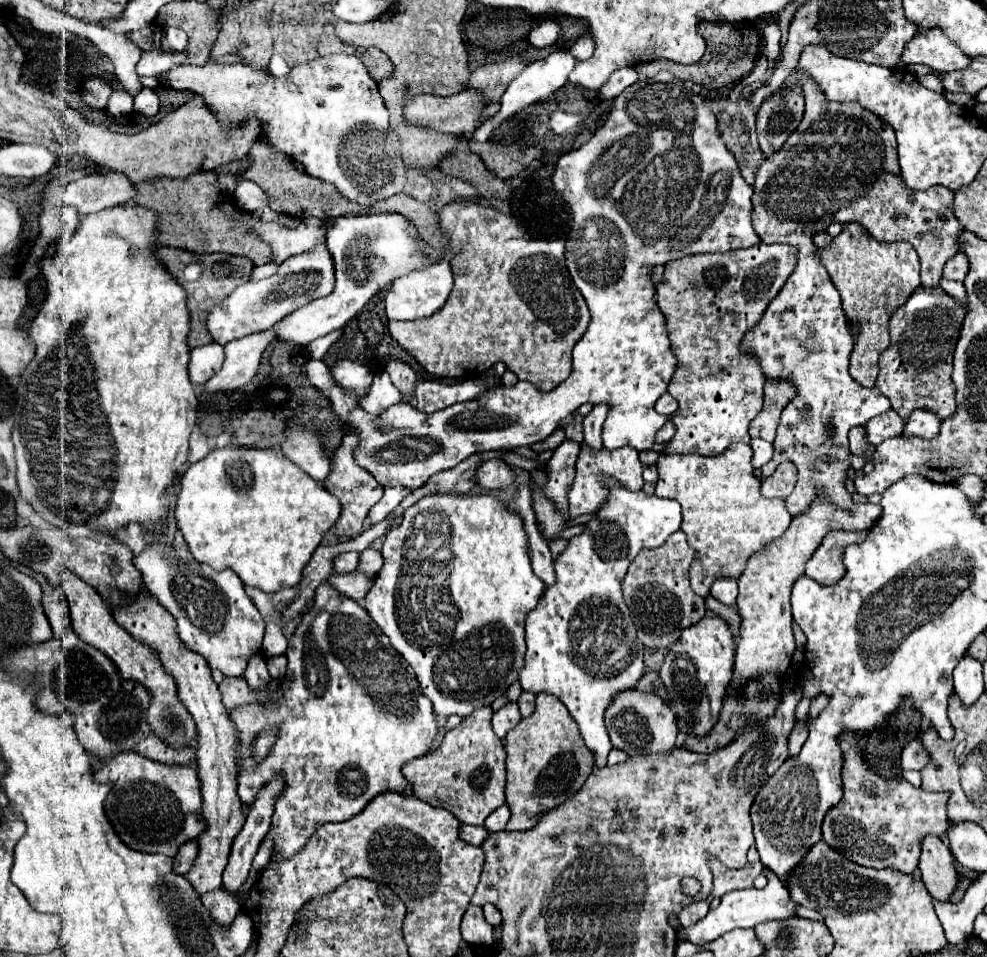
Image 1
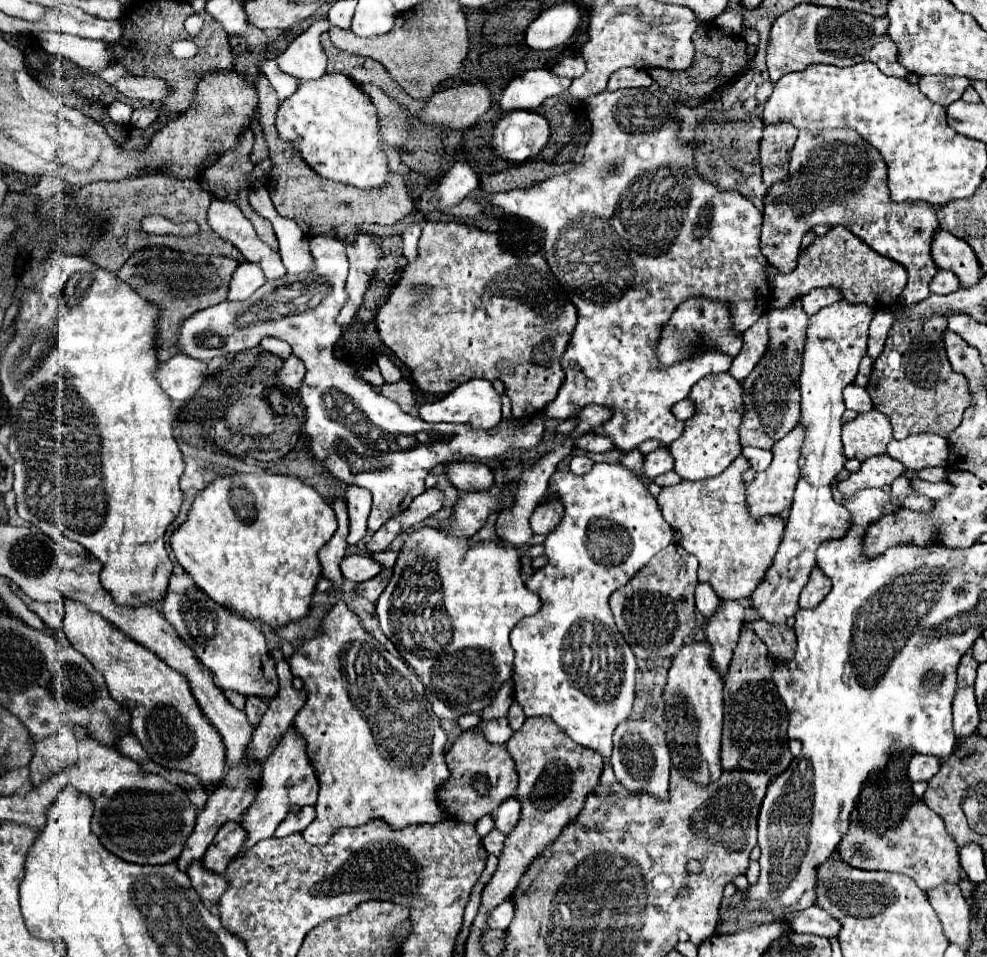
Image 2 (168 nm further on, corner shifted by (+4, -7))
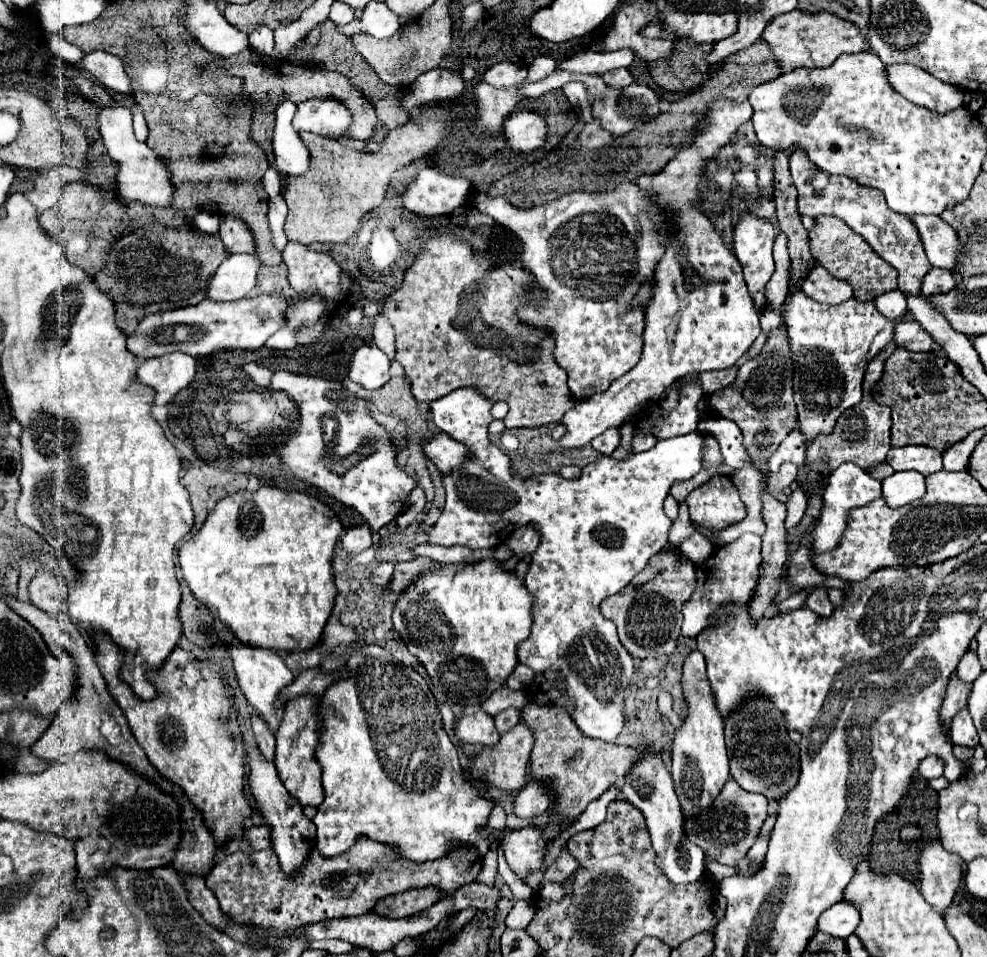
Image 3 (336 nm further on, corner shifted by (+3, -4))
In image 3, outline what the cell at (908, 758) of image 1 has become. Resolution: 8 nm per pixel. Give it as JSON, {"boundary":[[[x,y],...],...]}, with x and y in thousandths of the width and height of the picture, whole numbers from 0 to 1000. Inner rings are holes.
{"boundary":[[[939,790],[935,796],[933,796],[933,803],[931,803],[931,809],[937,813],[937,815],[945,815],[945,813],[951,813],[955,811],[955,794],[951,790]]]}

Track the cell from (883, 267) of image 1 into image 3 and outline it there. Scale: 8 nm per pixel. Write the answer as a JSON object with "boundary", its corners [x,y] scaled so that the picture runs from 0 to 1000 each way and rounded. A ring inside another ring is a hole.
{"boundary":[[[828,226],[826,236],[820,240],[820,255],[824,270],[834,280],[838,280],[846,290],[862,297],[866,313],[880,316],[897,305],[909,303],[909,282],[901,280],[901,276],[897,276],[897,272],[893,272],[884,259],[880,259],[876,249],[868,247],[856,232],[844,226]]]}

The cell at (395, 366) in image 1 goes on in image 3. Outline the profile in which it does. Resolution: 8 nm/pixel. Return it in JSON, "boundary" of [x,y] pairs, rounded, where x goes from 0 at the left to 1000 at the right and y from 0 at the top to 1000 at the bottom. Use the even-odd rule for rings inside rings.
{"boundary":[[[386,326],[380,330],[380,339],[378,339],[378,353],[380,353],[380,359],[398,376],[400,372],[400,364],[398,364],[398,343],[396,343],[396,336],[392,334],[392,330]]]}

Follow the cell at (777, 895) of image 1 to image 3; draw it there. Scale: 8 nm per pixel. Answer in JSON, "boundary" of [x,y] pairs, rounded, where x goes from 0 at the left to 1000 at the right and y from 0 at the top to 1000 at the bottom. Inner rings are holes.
{"boundary":[[[852,943],[852,945],[846,945],[844,949],[840,949],[840,951],[836,951],[832,955],[830,972],[838,974],[842,978],[858,980],[858,978],[862,978],[866,974],[870,963],[872,963],[870,951],[864,945]]]}

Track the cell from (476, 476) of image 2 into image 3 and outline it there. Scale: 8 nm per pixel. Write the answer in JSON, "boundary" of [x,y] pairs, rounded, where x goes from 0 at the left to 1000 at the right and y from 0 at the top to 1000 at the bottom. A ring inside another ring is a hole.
{"boundary":[[[451,451],[435,454],[429,460],[429,472],[449,495],[459,489],[465,489],[465,485],[473,481],[473,468],[455,458]]]}

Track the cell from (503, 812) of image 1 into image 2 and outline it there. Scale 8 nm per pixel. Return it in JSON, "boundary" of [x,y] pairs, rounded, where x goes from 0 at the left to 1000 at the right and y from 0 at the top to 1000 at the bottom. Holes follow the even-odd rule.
{"boundary":[[[519,831],[515,837],[511,837],[505,845],[503,845],[503,850],[498,852],[501,854],[501,864],[507,868],[507,870],[517,870],[519,868],[519,864],[525,860],[525,856],[527,856],[527,839],[525,839],[525,835]]]}

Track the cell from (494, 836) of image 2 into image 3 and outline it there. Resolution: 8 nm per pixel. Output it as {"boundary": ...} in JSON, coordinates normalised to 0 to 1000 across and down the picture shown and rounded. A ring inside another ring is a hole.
{"boundary":[[[532,863],[528,867],[514,867],[510,878],[510,890],[520,913],[532,922],[534,915],[550,907],[554,892],[554,878],[544,863]]]}

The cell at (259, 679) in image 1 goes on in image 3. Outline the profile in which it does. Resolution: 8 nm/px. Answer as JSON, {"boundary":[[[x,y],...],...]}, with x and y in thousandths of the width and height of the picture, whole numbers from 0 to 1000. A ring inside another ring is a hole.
{"boundary":[[[254,746],[254,754],[256,754],[256,767],[260,771],[260,777],[262,777],[266,792],[277,796],[277,792],[279,792],[279,769],[277,769],[277,765],[271,761],[271,757],[264,752],[262,746]]]}

